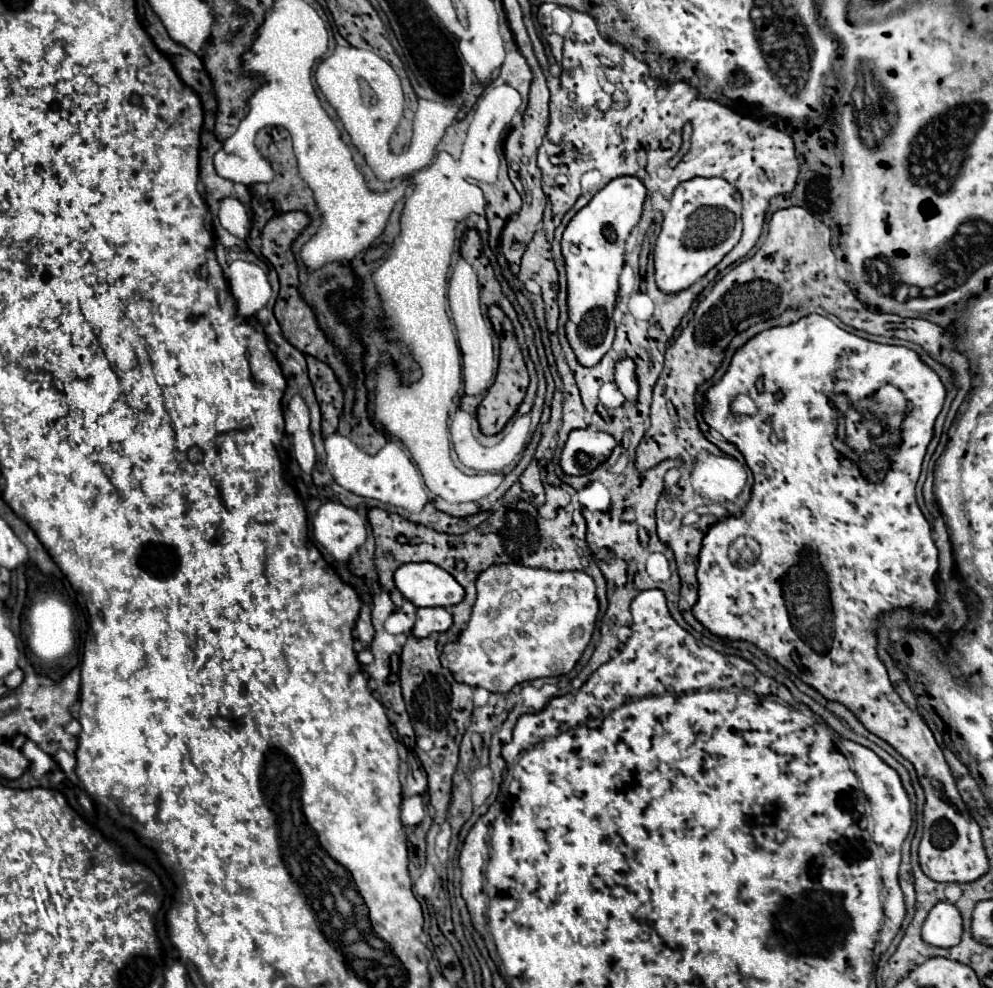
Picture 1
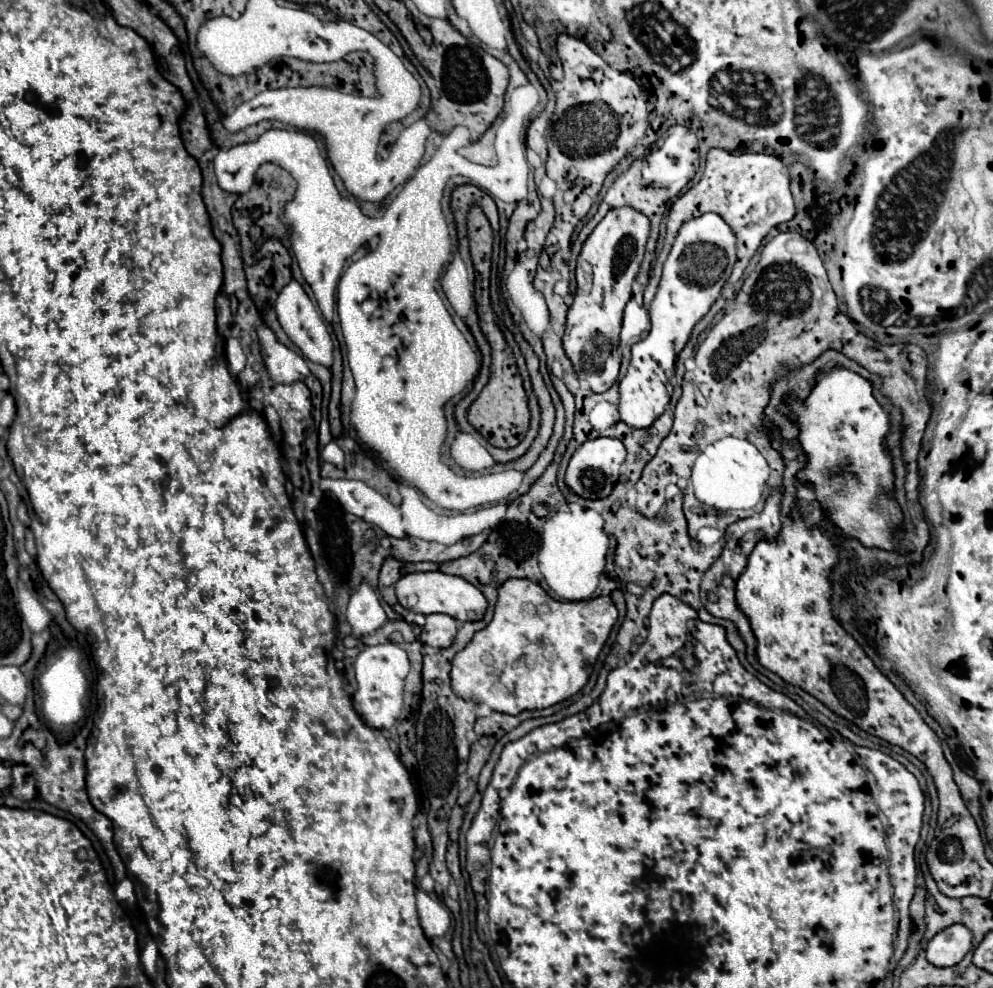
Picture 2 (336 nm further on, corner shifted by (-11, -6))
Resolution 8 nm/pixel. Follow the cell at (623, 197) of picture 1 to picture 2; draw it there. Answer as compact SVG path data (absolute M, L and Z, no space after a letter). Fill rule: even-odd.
M632 207L610 209L584 241L576 261L578 289L574 295L574 303L568 309L564 351L572 361L576 375L582 381L586 381L588 387L596 393L604 393L618 379L620 371L618 341L620 341L622 313L632 295L630 289L632 281L644 259L648 233L650 233L650 219L644 213ZM584 265L590 265L592 271L590 285L584 285Z

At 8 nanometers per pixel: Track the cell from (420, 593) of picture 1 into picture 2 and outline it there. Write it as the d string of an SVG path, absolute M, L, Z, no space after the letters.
M430 571L430 573L408 573L400 577L396 583L396 597L398 603L404 609L410 609L414 613L430 615L430 613L446 613L458 621L478 621L484 617L486 611L486 597L476 589L472 583L468 583L462 577L448 575L442 571Z

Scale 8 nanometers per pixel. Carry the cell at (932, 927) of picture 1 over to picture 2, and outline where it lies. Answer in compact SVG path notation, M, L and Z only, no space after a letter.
M950 925L934 935L926 947L926 957L932 965L952 967L972 949L972 931L964 925Z

